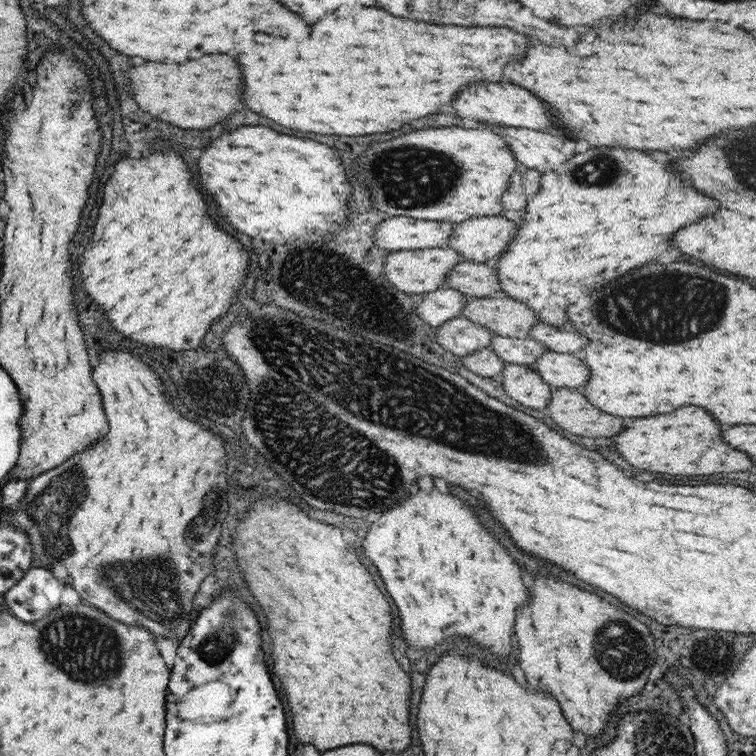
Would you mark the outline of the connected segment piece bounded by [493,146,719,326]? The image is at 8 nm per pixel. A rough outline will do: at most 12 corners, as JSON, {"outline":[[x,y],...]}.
{"outline":[[590,147],[540,173],[493,267],[566,310],[719,204],[671,164]]}

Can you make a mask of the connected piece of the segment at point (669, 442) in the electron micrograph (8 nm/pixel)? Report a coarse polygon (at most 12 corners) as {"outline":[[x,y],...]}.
{"outline":[[683,406],[617,434],[635,468],[671,476],[749,470],[709,412]]}

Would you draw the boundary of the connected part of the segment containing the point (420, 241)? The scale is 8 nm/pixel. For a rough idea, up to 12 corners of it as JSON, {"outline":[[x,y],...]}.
{"outline":[[390,217],[377,224],[383,250],[447,246],[454,223]]}

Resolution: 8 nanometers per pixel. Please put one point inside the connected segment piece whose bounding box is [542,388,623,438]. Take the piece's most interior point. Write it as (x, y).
(568, 408)

